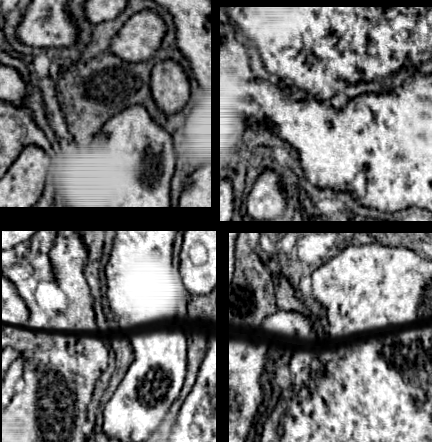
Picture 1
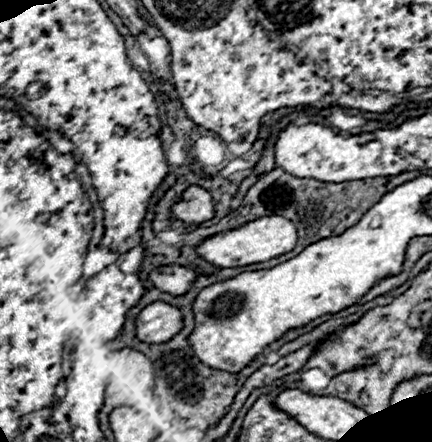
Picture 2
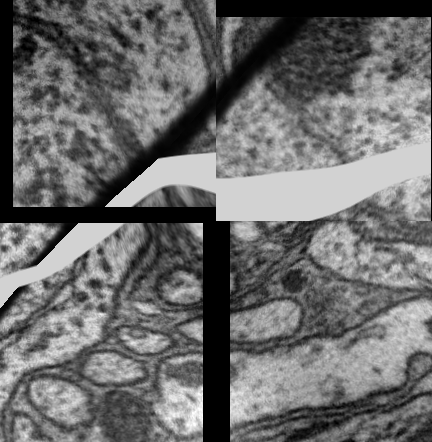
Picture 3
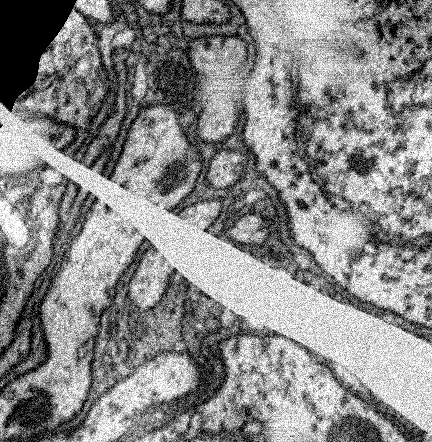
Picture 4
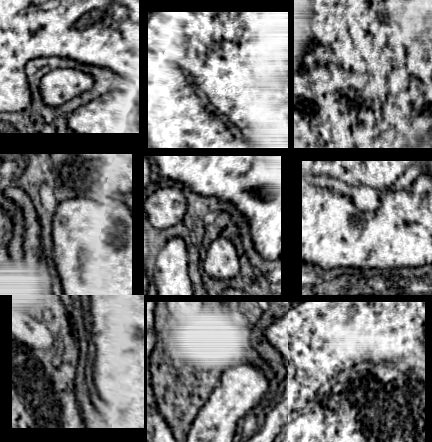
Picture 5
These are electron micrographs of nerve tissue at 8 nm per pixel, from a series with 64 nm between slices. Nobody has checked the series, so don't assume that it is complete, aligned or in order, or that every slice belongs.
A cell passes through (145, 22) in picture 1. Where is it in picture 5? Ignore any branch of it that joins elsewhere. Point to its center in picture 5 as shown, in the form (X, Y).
(106, 118)

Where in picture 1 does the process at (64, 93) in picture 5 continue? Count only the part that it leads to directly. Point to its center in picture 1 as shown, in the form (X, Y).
(108, 5)

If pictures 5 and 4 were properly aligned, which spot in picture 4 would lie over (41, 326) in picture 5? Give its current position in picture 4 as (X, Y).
(25, 222)

